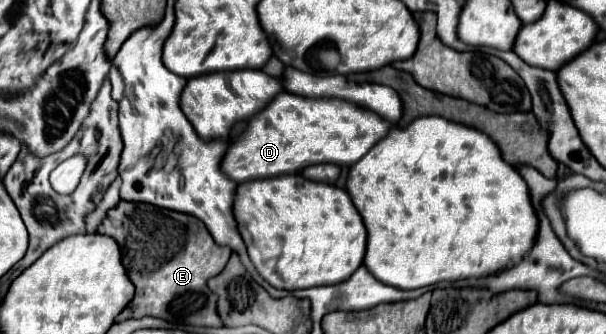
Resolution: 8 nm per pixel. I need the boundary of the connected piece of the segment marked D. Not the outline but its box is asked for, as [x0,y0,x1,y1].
[223,94,391,184]

